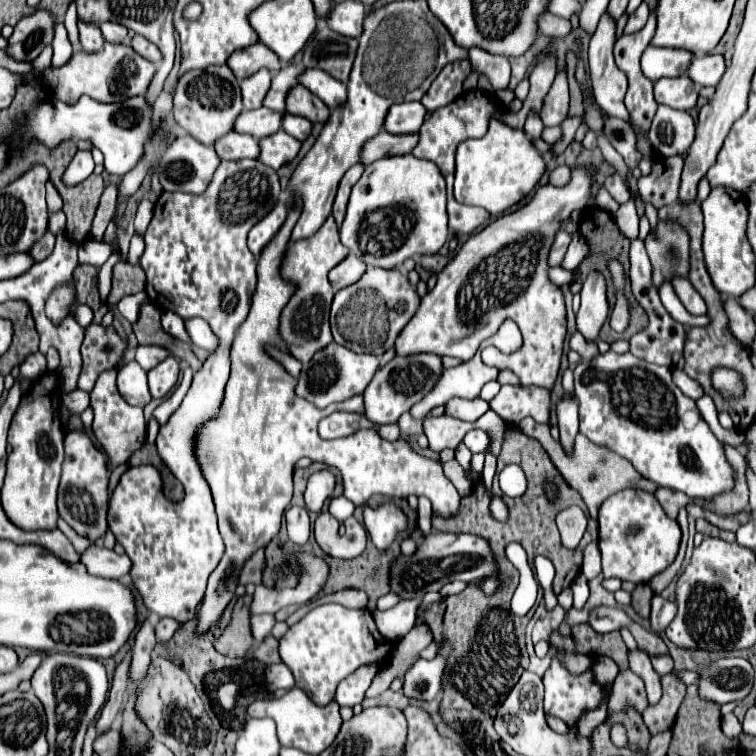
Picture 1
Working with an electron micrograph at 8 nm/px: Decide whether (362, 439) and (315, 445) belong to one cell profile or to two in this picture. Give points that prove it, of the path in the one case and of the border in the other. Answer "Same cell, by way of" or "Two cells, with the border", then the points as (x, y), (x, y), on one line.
Same cell, by way of (362, 447)

